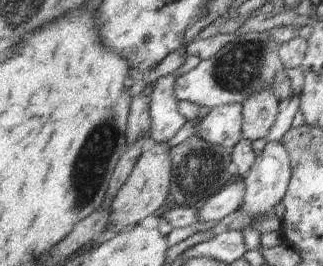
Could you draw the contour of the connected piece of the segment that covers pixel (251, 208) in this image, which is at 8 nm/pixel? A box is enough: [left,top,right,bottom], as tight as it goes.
[241,140,292,220]

